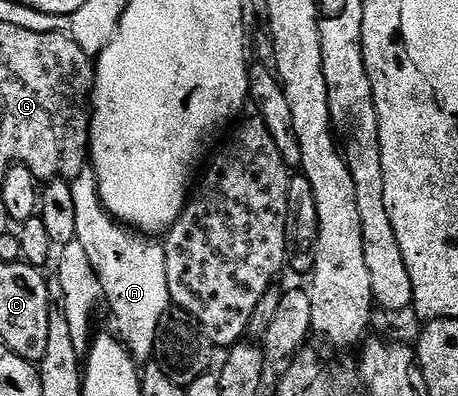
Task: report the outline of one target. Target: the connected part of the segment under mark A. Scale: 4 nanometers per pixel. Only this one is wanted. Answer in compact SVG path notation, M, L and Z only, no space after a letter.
M86 165L71 184L76 240L85 247L94 266L106 307L109 307L116 321L115 332L136 362L149 362L156 350L158 325L172 307L169 279L166 277L167 248L161 242L125 227L108 214L100 200L96 173L91 166Z

